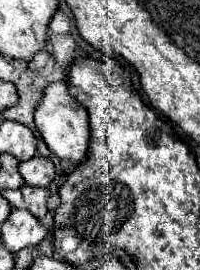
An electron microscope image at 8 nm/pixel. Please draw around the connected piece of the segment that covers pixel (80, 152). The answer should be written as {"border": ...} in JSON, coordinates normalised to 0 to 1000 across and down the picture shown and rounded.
{"border":[[[255,307],[225,344],[215,344],[215,374],[195,374],[185,404],[175,404],[175,470],[205,493],[215,522],[235,530],[235,544],[295,581],[295,589],[335,589],[365,604],[405,604],[435,574],[445,552],[445,448],[435,448],[435,411],[405,381],[385,381],[375,367],[345,359],[335,344],[335,307]]]}

